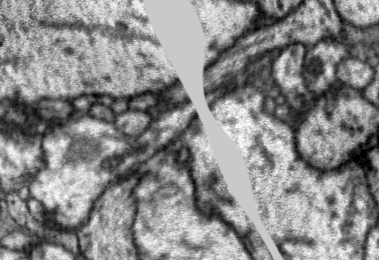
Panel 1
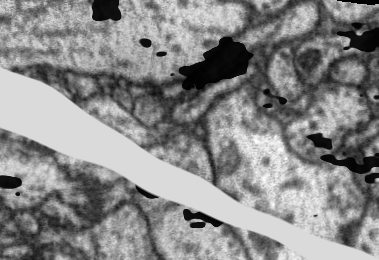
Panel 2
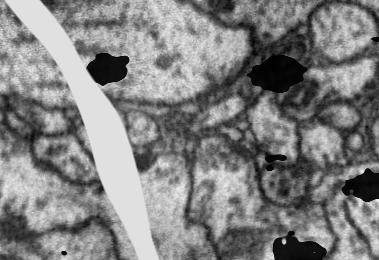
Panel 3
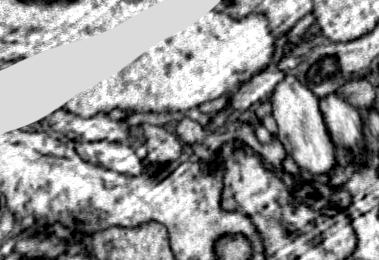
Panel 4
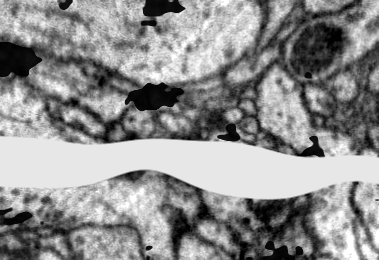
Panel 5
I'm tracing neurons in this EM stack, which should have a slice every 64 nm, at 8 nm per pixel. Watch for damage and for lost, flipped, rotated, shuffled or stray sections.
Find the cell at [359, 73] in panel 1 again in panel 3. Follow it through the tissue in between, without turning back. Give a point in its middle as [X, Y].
[346, 116]

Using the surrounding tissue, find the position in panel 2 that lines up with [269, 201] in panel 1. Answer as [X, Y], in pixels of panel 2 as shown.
[267, 191]

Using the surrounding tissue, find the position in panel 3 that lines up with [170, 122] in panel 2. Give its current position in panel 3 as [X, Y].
[159, 139]

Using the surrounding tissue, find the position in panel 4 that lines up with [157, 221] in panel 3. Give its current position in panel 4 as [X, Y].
[188, 222]

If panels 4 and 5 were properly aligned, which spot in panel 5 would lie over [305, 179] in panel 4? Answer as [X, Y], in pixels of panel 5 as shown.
[275, 140]

